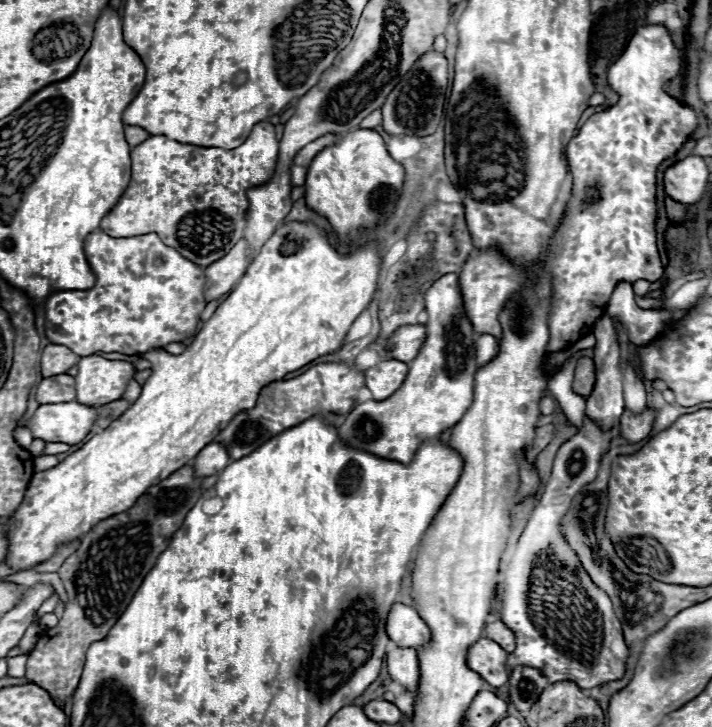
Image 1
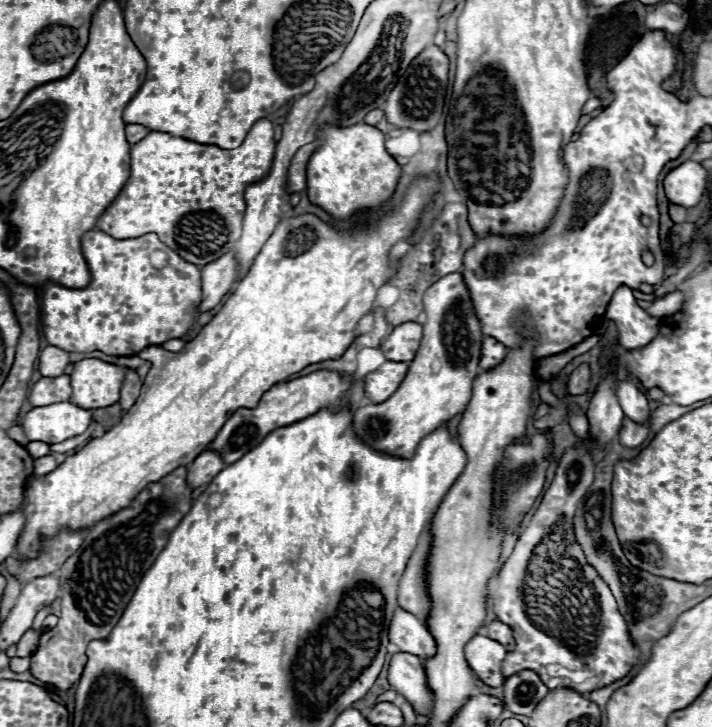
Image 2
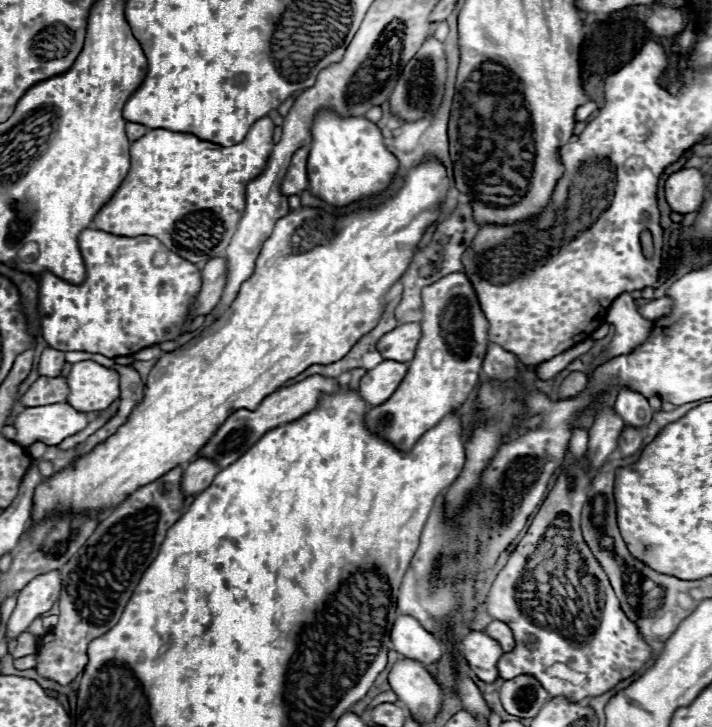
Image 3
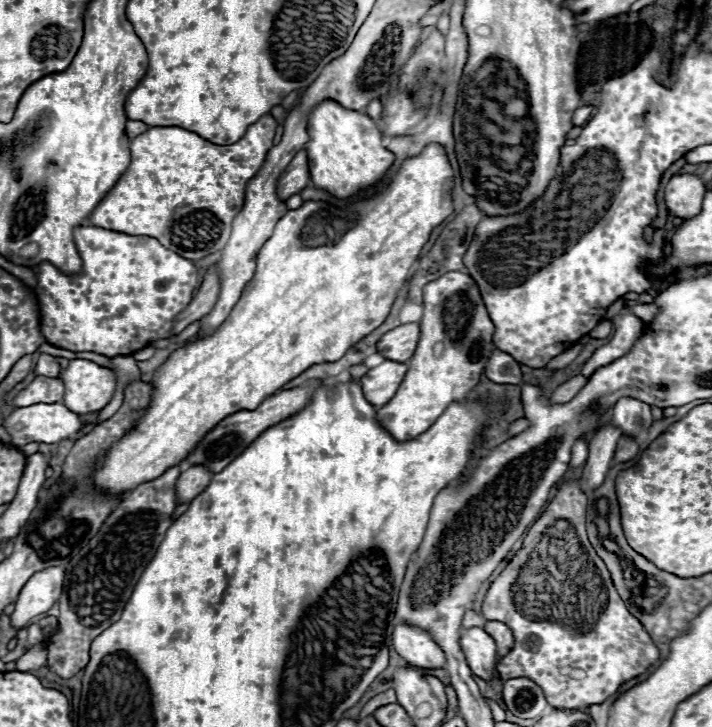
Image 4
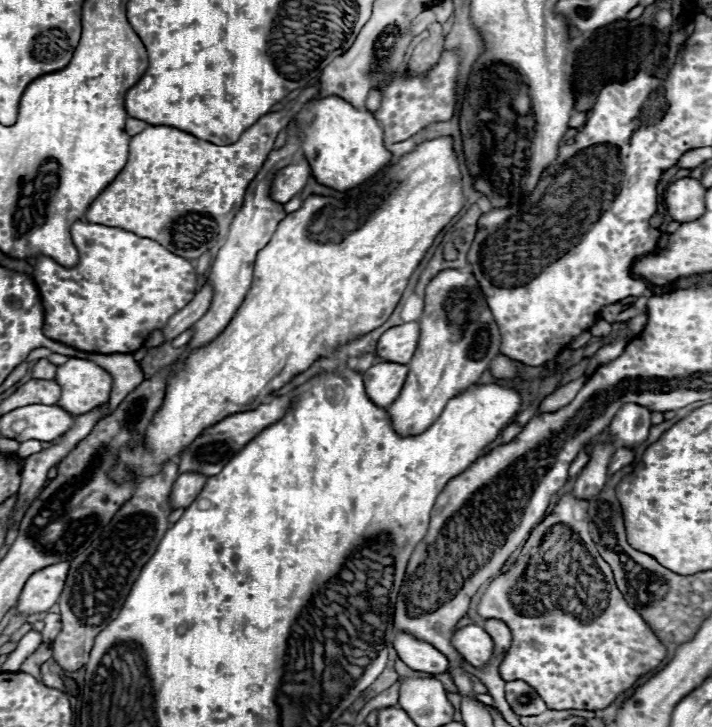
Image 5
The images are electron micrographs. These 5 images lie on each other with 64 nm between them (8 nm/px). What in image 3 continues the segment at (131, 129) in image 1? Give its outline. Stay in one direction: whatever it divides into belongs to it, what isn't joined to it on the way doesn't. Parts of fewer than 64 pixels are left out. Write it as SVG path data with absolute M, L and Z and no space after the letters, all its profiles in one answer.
M128 122L128 124L126 124L126 134L128 134L128 140L130 140L130 142L142 138L146 132L148 132L148 128L142 126L142 124L136 124L136 122Z

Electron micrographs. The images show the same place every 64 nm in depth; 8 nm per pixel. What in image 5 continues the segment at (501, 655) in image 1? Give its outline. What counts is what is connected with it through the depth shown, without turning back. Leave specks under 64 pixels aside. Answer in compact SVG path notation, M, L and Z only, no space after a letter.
M476 624L456 630L452 644L464 656L464 660L468 664L472 664L474 668L486 666L492 658L492 650L494 650L492 638L484 632L484 628L476 626Z

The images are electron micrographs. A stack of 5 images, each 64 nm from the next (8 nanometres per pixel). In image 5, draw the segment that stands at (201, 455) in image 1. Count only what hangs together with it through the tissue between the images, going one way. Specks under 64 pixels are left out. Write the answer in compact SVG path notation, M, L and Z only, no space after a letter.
M186 472L180 474L178 480L174 482L172 488L172 508L186 508L190 506L190 502L194 502L194 498L198 496L198 490L202 490L202 486L206 484L206 476L198 474L198 472Z

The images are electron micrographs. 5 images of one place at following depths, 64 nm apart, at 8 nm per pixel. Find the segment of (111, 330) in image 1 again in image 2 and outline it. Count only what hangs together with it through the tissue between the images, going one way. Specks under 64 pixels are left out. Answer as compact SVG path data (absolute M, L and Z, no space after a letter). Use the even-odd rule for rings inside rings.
M90 230L82 238L82 252L92 274L90 286L76 292L64 292L64 288L60 288L58 284L48 282L42 290L44 336L52 346L80 354L100 350L104 354L134 356L148 346L160 346L172 338L182 338L192 328L198 312L198 302L202 302L198 266L174 254L174 250L160 242L156 234L116 240L100 230ZM156 250L162 250L166 254L166 266L162 268L152 266L150 256Z

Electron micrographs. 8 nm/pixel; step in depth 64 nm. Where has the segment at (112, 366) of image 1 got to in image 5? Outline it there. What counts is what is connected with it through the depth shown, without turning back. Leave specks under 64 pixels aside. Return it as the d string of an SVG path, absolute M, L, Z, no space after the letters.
M80 358L58 366L56 382L62 386L58 404L74 416L104 406L112 390L112 376L98 364Z

